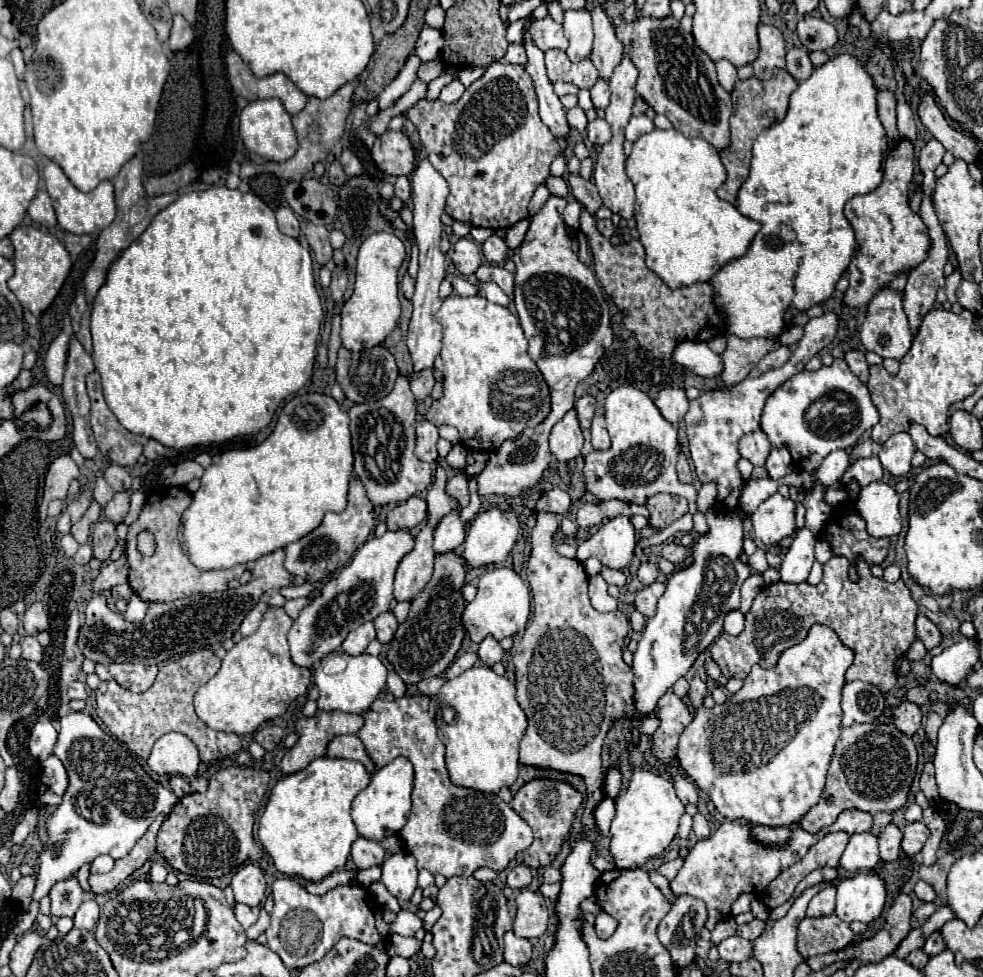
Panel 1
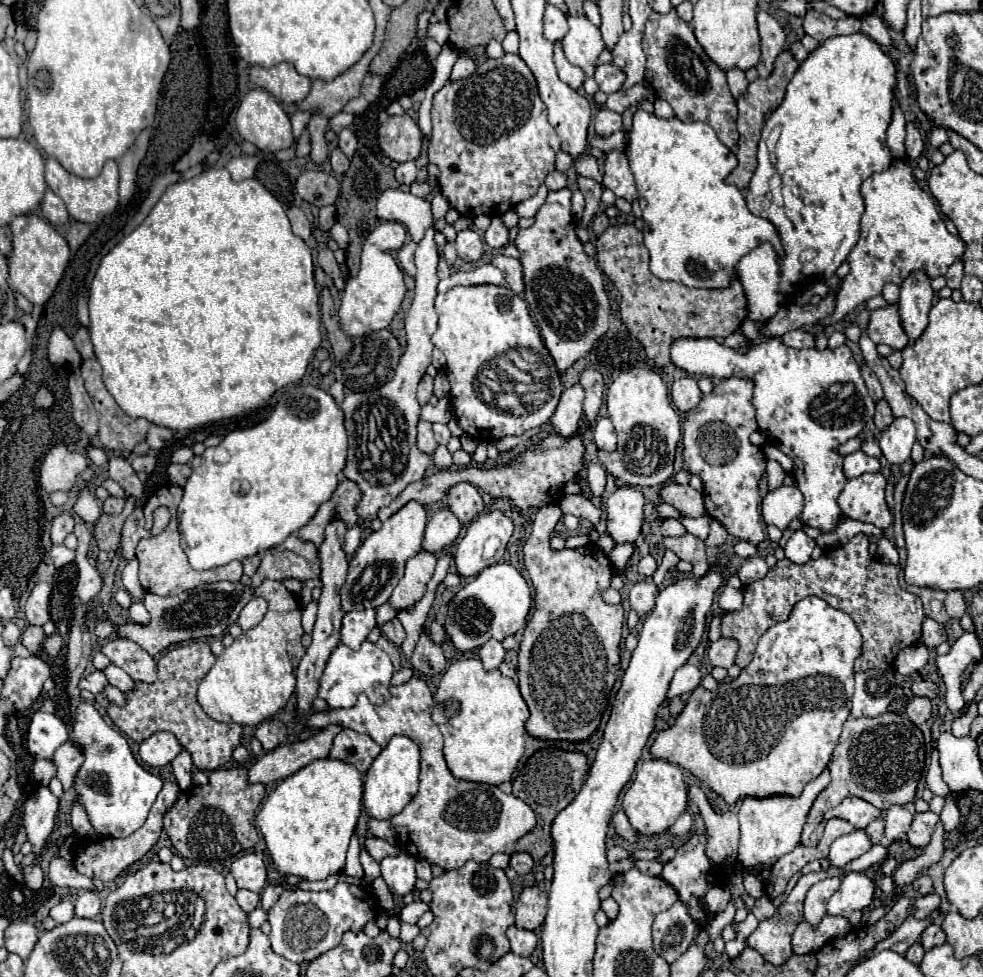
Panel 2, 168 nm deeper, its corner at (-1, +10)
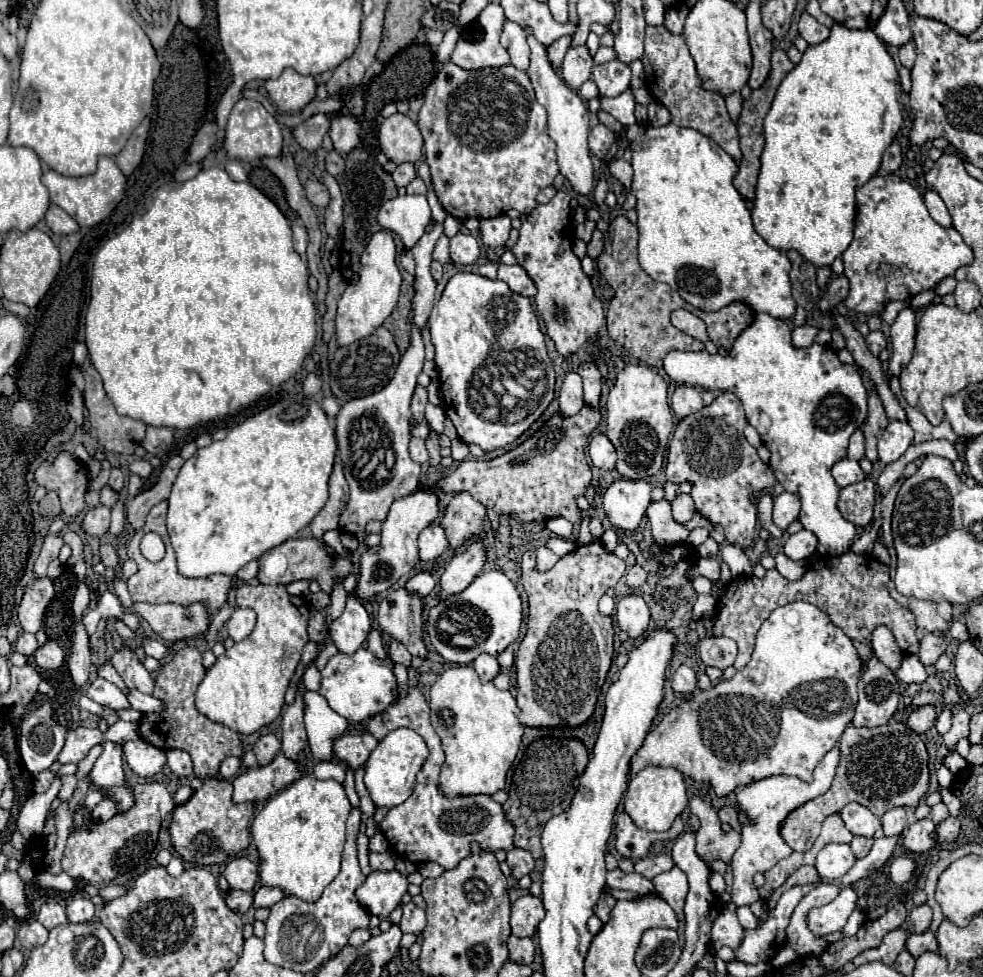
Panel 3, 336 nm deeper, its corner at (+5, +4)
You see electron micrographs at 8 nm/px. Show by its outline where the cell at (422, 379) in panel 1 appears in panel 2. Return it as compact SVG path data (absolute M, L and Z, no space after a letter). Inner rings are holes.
M424 375L422 381L420 381L420 385L418 385L418 401L422 405L426 405L430 401L430 397L432 397L432 377Z

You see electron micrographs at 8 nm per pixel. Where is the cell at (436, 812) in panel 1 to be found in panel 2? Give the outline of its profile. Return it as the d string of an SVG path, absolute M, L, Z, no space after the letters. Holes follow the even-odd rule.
M412 677L402 685L392 685L390 693L392 697L384 705L376 707L364 695L360 695L354 707L312 713L308 723L314 729L324 729L328 725L354 729L370 735L380 747L384 747L394 735L406 735L420 747L420 789L414 799L392 817L396 843L402 851L408 851L412 857L424 859L432 865L440 865L444 871L458 869L468 859L488 863L494 853L512 855L514 843L536 825L534 811L524 801L502 793L494 785L460 781L450 773L442 753L442 733L430 719L432 691L424 679Z

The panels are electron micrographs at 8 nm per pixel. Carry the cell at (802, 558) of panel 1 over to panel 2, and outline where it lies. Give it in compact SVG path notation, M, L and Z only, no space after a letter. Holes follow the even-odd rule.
M796 531L796 533L788 539L784 551L786 551L786 557L788 557L792 563L798 563L798 565L800 565L800 563L806 563L806 561L810 559L814 545L816 545L816 543L814 543L812 537L808 537L804 531Z

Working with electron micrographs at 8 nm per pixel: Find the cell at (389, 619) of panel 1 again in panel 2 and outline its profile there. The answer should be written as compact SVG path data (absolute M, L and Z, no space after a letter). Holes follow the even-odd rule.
M394 617L390 623L386 623L386 625L382 627L382 633L384 633L394 645L402 645L402 641L406 639L404 627L402 627L402 623L398 621L398 617Z

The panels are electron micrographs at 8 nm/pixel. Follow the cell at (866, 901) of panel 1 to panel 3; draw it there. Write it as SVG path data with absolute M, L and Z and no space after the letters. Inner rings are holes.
M842 887L842 891L834 901L810 911L810 917L808 917L810 929L818 935L842 931L850 913L856 909L856 903L858 903L856 891L852 887Z

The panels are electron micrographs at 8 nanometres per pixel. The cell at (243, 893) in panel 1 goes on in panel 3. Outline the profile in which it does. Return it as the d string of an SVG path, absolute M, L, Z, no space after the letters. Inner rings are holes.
M240 857L240 859L228 861L222 875L230 883L230 889L254 891L254 885L258 881L258 867L252 861L248 861L246 857Z

